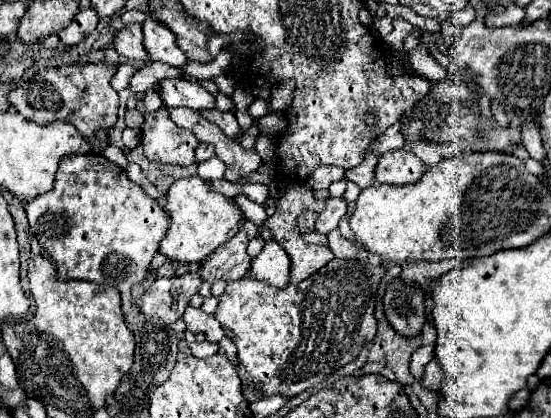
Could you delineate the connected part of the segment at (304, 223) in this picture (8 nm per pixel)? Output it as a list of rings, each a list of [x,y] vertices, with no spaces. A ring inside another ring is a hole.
[[[304,211],[304,213],[300,215],[300,219],[298,219],[298,229],[300,229],[300,233],[314,231],[314,221],[316,221],[316,217],[318,217],[318,213],[314,213],[314,211]]]

